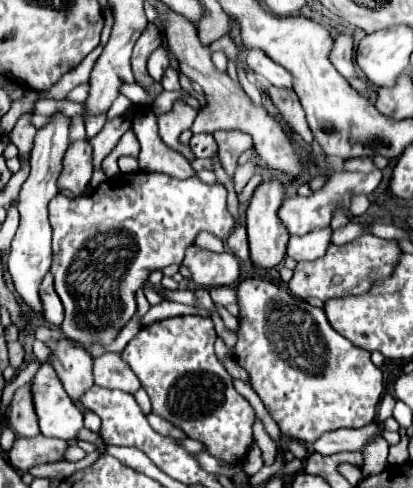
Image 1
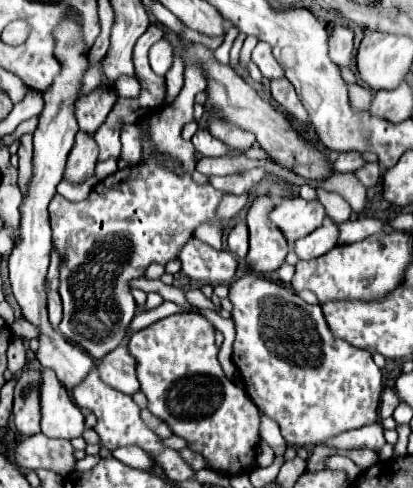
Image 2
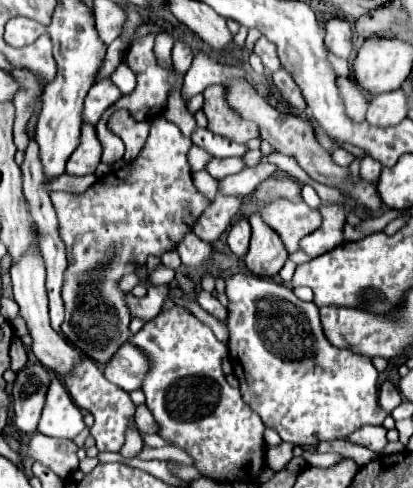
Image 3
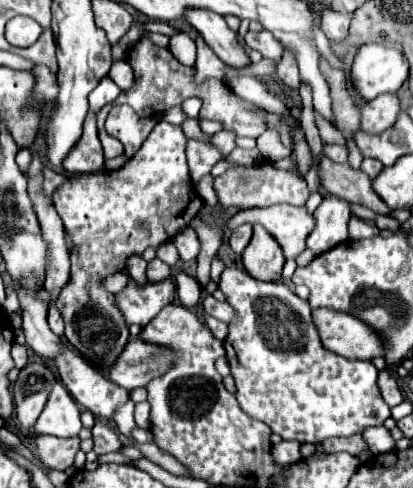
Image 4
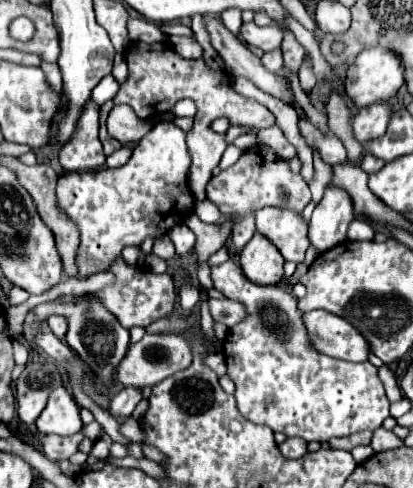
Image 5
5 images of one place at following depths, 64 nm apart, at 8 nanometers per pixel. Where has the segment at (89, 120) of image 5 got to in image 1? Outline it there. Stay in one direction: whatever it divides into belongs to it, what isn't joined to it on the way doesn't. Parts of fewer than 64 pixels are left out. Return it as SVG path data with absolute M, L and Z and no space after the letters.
M88 140L80 144L70 144L66 150L62 172L58 178L58 190L70 190L74 196L80 196L92 176L92 160L90 160L90 148Z

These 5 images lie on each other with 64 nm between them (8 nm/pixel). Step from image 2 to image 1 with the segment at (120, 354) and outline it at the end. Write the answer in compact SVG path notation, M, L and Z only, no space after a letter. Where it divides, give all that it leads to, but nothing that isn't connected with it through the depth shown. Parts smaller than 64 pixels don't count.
M104 354L94 360L94 384L102 388L118 388L128 394L134 394L140 388L138 376L128 364L122 364L120 354Z

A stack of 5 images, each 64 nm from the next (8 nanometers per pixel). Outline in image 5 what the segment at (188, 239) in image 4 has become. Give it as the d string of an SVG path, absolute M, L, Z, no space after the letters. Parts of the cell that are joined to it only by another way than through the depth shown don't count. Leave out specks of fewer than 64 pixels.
M186 224L174 226L174 228L168 232L168 236L170 236L170 240L174 242L176 252L178 252L180 256L186 256L186 254L190 254L190 252L194 250L196 236L194 236L194 232L192 232Z

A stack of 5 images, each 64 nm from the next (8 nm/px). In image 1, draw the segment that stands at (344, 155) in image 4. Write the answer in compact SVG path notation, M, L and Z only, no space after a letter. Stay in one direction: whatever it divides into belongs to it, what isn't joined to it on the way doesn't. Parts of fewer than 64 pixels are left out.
M364 158L364 160L348 160L348 162L344 162L344 170L372 172L372 170L376 170L376 164L370 158Z

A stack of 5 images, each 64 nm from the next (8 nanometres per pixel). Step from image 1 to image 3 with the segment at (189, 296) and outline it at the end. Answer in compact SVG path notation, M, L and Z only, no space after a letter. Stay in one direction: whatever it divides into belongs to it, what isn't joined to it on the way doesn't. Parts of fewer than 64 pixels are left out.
M204 290L196 292L194 300L196 300L206 312L210 312L212 316L216 316L218 320L224 320L224 318L228 316L228 310L226 310L226 308L212 296L212 294L208 294L208 292L204 292Z

